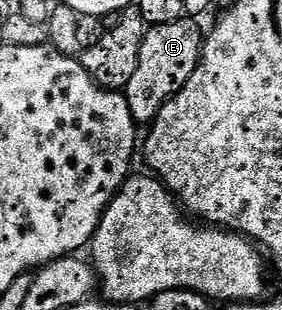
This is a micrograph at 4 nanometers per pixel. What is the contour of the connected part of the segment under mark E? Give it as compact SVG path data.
M185 16L170 24L148 26L144 31L142 52L138 52L138 69L130 76L126 97L137 124L150 124L160 109L175 98L180 90L194 76L194 68L200 62L200 49L204 46L205 31L195 17Z

